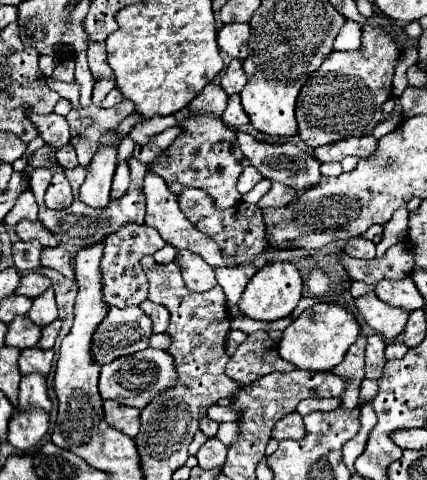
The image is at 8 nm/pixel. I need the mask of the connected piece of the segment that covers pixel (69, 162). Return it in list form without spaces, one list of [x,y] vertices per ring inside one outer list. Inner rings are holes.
[[[68,143],[68,147],[60,147],[58,151],[56,151],[56,159],[58,159],[58,163],[62,163],[64,167],[76,167],[78,165],[78,159],[76,159],[76,155],[74,155],[74,147]]]

